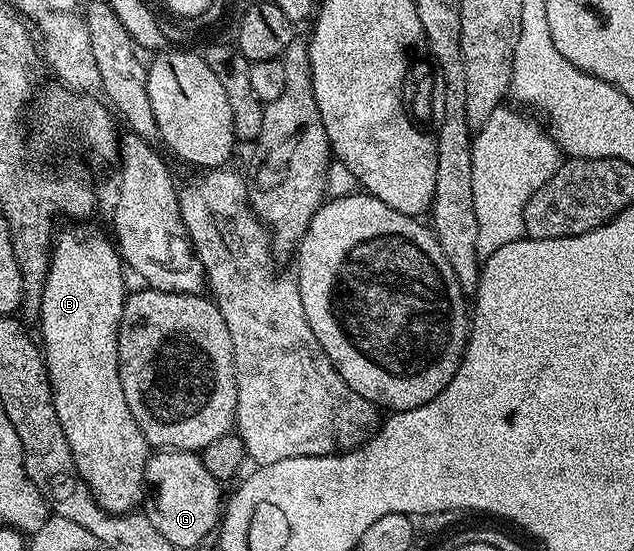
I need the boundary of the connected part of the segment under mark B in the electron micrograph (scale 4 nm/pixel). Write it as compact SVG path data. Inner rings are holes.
M71 223L68 224L68 229L60 228L58 230L57 236L54 238L53 244L51 246L51 266L47 268L47 278L43 284L43 295L39 299L39 304L37 306L37 312L39 312L39 329L43 332L43 337L41 336L41 348L43 350L43 360L47 363L47 374L51 380L51 390L53 391L53 407L57 407L57 419L61 419L61 428L65 431L65 439L69 439L69 451L73 451L73 463L77 467L77 471L81 475L81 479L85 479L85 483L91 488L92 495L95 496L95 502L100 505L105 512L109 514L117 513L129 513L136 508L135 505L140 504L141 498L145 493L145 486L143 483L143 476L145 475L145 467L147 466L147 459L149 456L149 446L145 435L141 435L141 427L137 427L137 419L133 419L133 411L129 411L129 403L125 403L125 391L121 391L121 375L119 374L119 324L121 323L121 315L123 314L123 303L129 292L129 286L127 286L127 281L123 278L123 273L125 274L125 266L122 257L119 256L118 248L110 236L107 237L99 229L94 229L91 223Z

